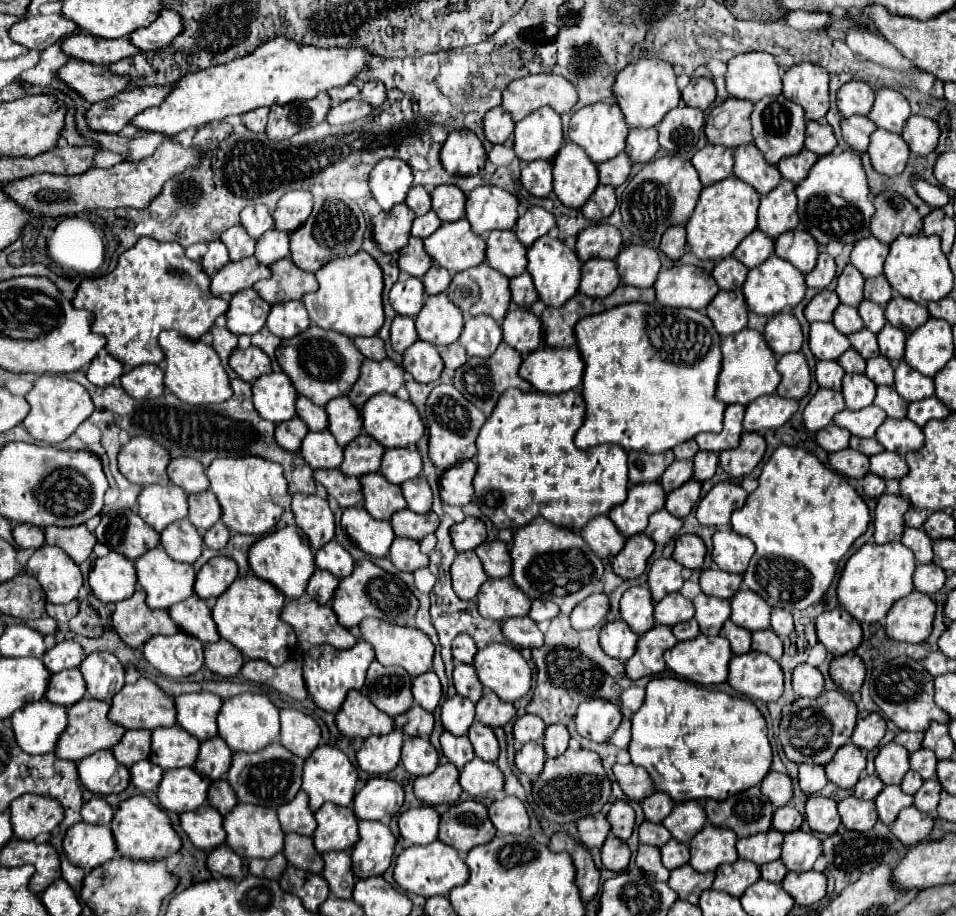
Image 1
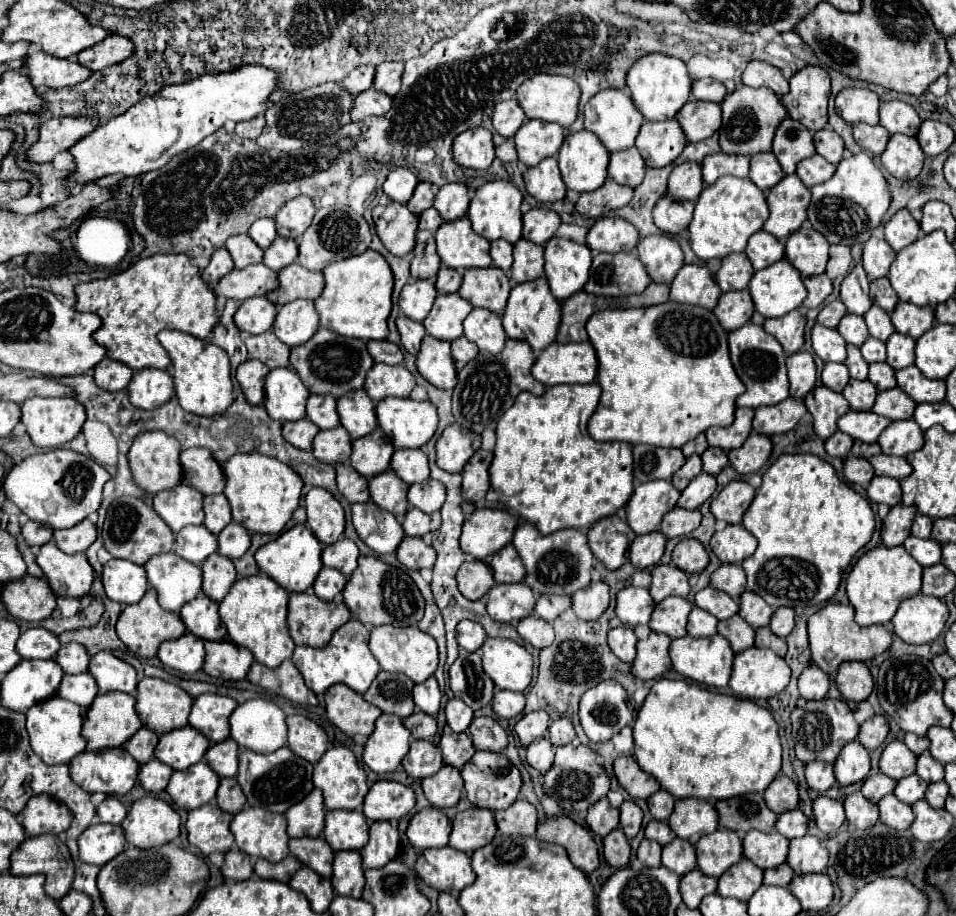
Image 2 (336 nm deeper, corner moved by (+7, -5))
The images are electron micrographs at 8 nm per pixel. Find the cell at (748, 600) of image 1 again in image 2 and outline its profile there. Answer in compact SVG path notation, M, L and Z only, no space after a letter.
M745 591L741 595L741 609L739 615L745 617L745 621L749 621L749 625L753 625L755 629L759 627L767 627L773 615L773 609L765 603L763 597L759 597L757 593Z

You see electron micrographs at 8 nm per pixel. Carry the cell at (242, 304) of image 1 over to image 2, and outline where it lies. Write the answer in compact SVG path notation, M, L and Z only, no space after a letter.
M251 297L245 299L235 313L235 325L251 335L265 333L273 327L277 315L277 307L267 297Z

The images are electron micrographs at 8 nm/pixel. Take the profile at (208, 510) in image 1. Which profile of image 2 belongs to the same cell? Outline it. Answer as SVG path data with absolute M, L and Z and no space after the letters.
M207 495L205 497L205 527L219 535L231 523L231 507L227 497L221 495Z

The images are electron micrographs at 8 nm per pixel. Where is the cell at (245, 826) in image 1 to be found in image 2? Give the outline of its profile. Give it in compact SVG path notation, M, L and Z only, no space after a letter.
M245 807L233 817L231 829L237 847L241 847L253 859L263 857L277 863L289 855L285 815L271 813L261 807Z

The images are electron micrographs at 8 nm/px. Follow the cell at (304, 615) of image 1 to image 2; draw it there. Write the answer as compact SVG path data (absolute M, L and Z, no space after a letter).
M313 591L291 593L289 631L295 645L325 647L335 629L347 623L351 611L343 601L323 601Z

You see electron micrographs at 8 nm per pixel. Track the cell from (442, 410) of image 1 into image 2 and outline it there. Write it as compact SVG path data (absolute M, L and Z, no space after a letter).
M457 423L445 429L437 441L437 465L447 473L461 473L471 455L481 447L479 437L467 433Z

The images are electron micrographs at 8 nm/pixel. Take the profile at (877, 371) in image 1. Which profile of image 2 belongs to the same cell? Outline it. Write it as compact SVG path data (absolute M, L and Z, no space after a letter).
M871 363L871 365L869 365L869 381L871 381L875 387L881 387L883 391L897 387L895 371L893 371L893 367L889 367L887 363Z

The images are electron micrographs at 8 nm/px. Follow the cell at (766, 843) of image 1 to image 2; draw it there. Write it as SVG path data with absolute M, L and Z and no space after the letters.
M749 831L743 839L743 853L761 869L771 869L785 863L789 853L789 839L777 831Z

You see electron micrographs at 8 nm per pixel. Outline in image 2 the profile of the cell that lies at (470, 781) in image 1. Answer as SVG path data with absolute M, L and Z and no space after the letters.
M477 751L473 755L471 761L467 761L461 767L461 777L465 781L465 789L467 789L467 799L475 805L475 803L483 803L481 807L491 809L491 811L499 811L499 809L507 809L513 799L519 797L519 789L523 785L523 777L521 771L503 755L503 753L491 753L491 751Z

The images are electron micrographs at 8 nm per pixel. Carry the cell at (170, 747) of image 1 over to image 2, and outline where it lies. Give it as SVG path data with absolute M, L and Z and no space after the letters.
M187 725L163 733L155 747L155 757L173 769L189 769L205 757L209 745L211 741L201 731Z

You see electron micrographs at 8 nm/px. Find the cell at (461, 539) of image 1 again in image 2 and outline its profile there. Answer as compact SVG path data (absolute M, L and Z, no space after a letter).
M477 507L465 521L461 533L461 549L473 559L487 559L501 551L515 533L519 517L493 507Z

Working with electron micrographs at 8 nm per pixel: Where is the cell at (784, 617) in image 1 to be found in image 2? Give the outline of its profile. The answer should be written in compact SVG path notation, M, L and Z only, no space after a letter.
M781 607L773 613L773 619L771 619L771 625L769 629L779 635L779 637L787 637L795 627L795 611L789 609L789 607Z

